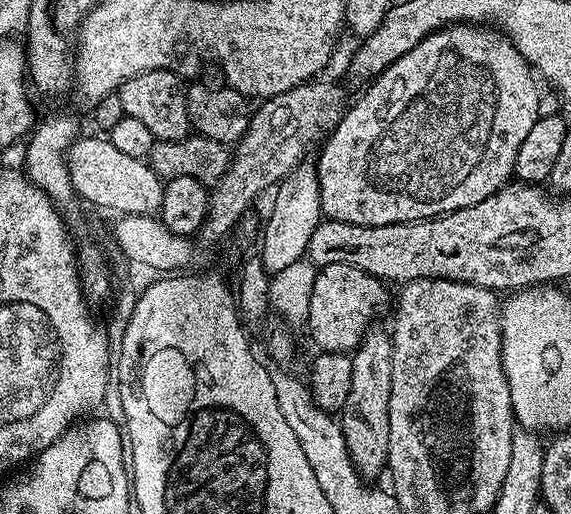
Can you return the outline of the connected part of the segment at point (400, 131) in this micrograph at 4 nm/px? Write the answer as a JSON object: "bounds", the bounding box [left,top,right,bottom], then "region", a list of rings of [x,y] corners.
{"bounds":[317,23,541,227],"region":[[[452,23],[426,35],[409,53],[393,61],[380,75],[366,84],[367,92],[352,105],[348,111],[342,112],[341,118],[334,124],[335,132],[327,139],[323,152],[317,158],[319,168],[319,196],[323,213],[327,219],[345,221],[353,225],[376,227],[377,225],[393,225],[408,223],[418,219],[431,219],[434,215],[448,215],[451,211],[465,209],[469,205],[477,205],[477,201],[485,201],[485,197],[496,195],[502,187],[507,186],[515,171],[517,153],[521,149],[521,141],[529,137],[529,129],[541,118],[539,111],[539,87],[535,84],[536,76],[530,63],[525,62],[521,53],[502,31],[491,25],[474,23]]]}

